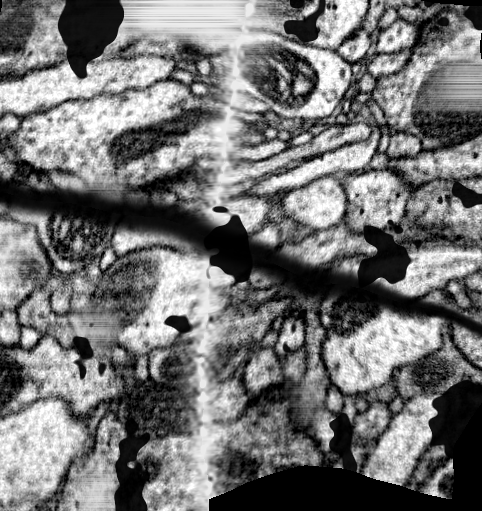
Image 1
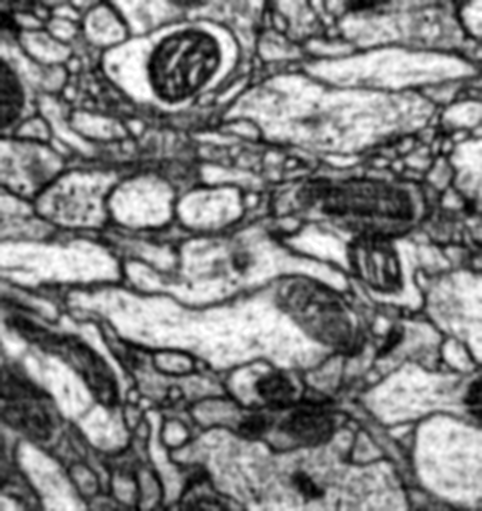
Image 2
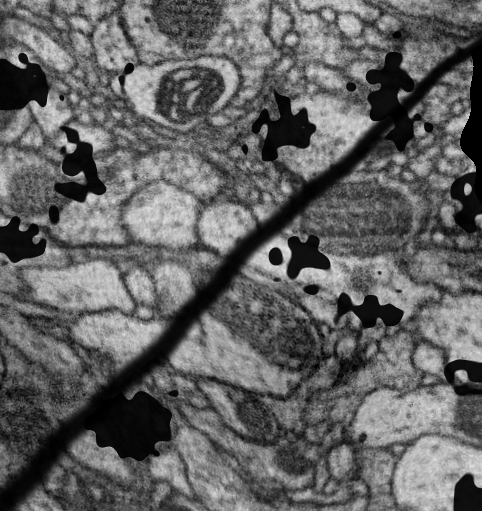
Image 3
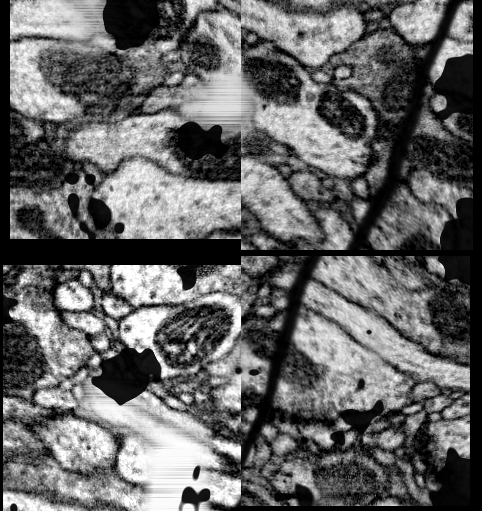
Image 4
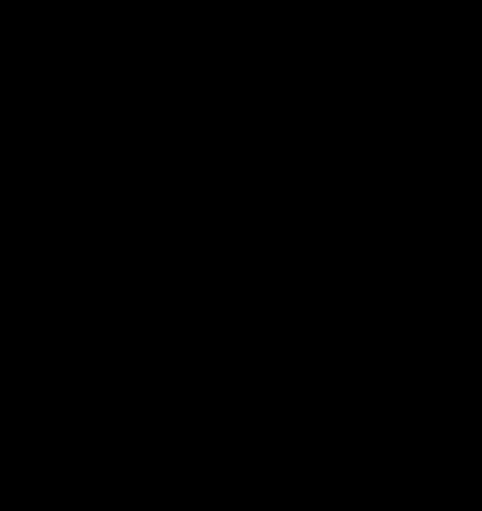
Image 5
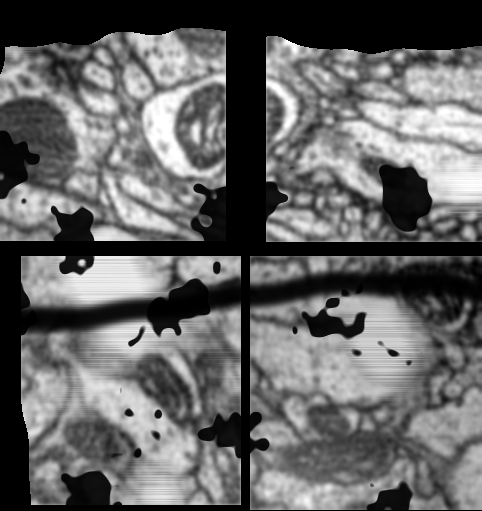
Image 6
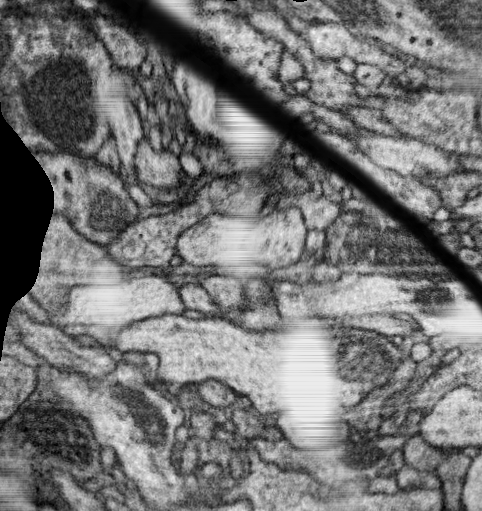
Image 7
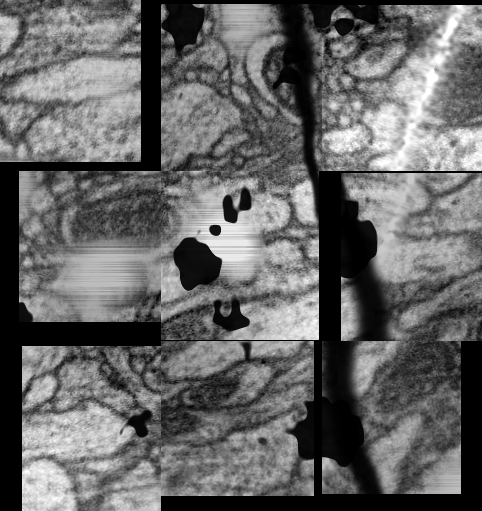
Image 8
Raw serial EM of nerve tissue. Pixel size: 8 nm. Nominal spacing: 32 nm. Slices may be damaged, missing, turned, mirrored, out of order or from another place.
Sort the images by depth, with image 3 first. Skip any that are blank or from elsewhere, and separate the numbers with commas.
3, 7, 8, 2, 6, 1, 4

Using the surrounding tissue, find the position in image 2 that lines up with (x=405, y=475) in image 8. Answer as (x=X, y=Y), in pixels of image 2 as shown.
(x=42, y=507)

